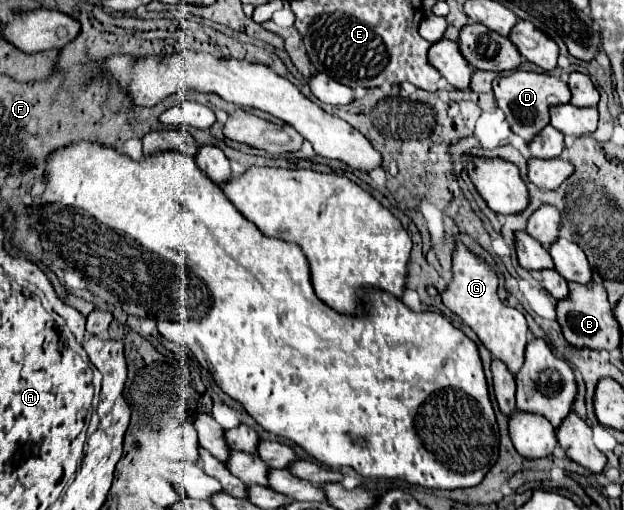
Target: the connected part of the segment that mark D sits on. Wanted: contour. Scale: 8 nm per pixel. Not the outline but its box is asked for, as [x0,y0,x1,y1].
[492,71,570,143]

